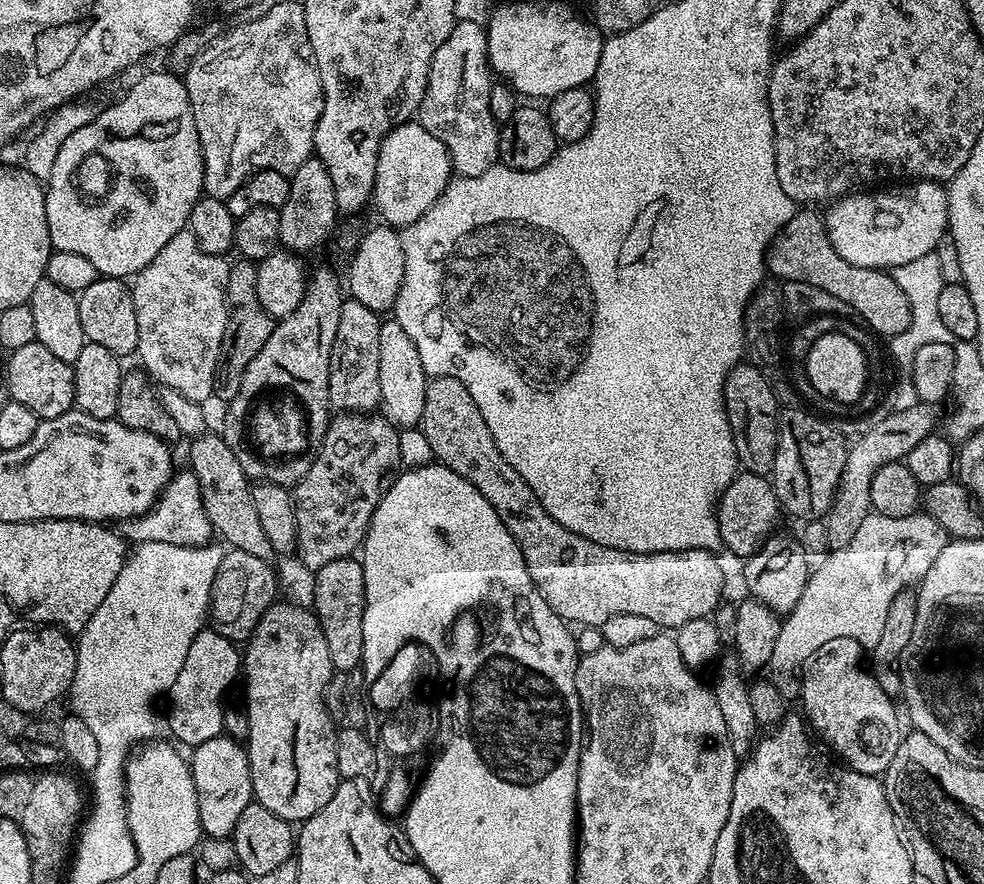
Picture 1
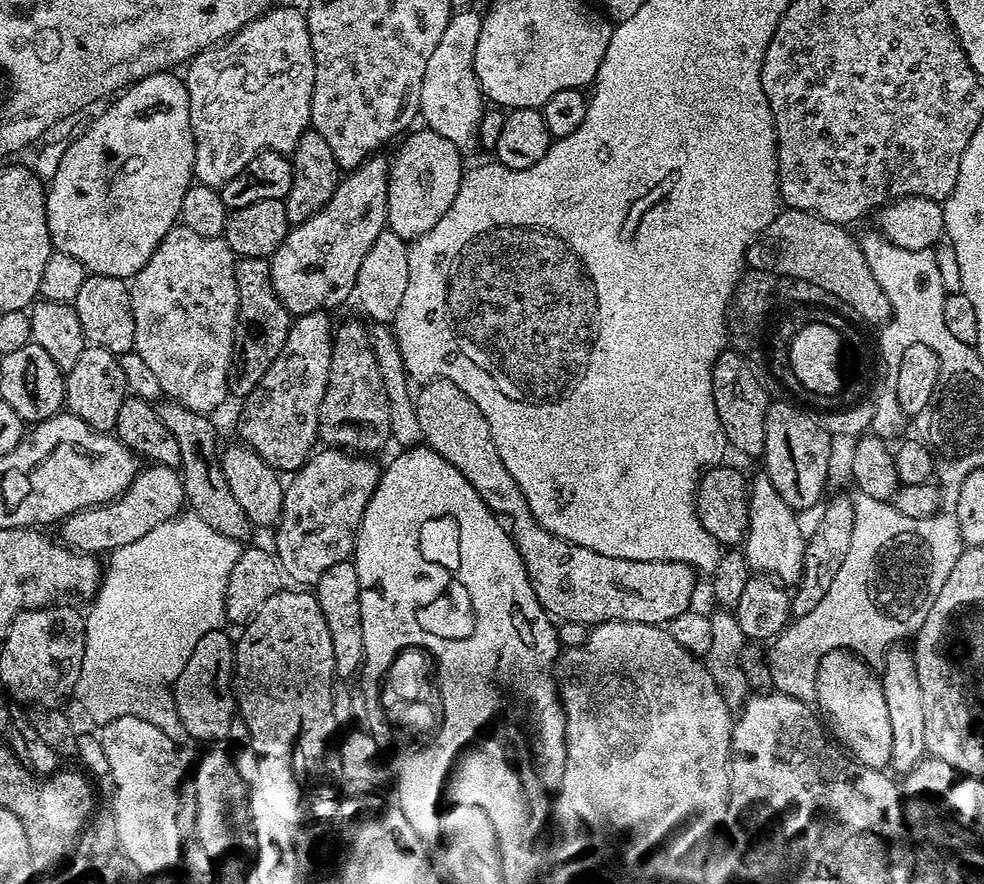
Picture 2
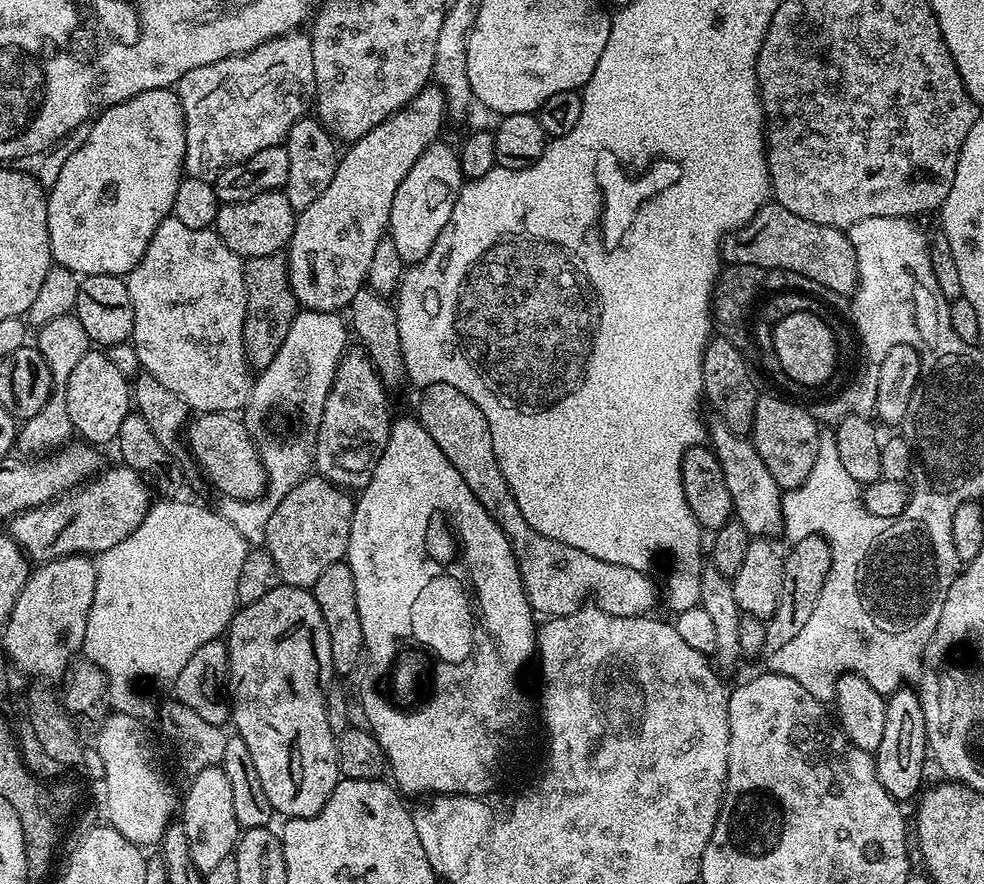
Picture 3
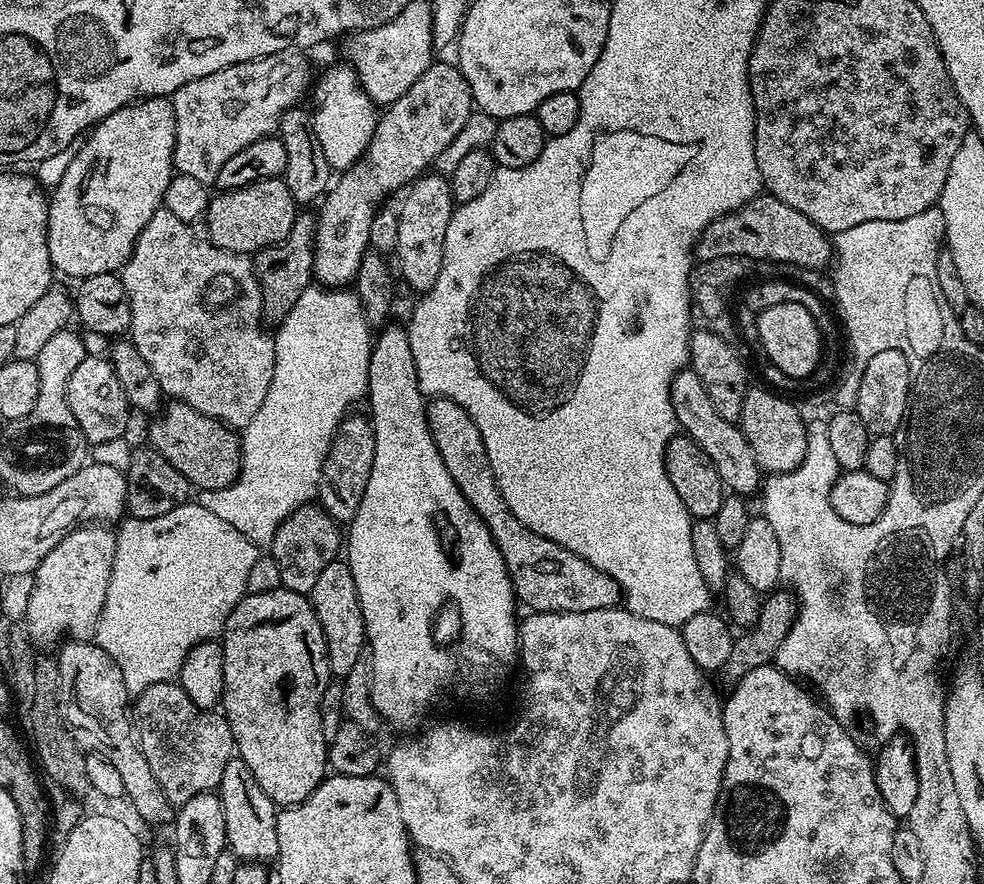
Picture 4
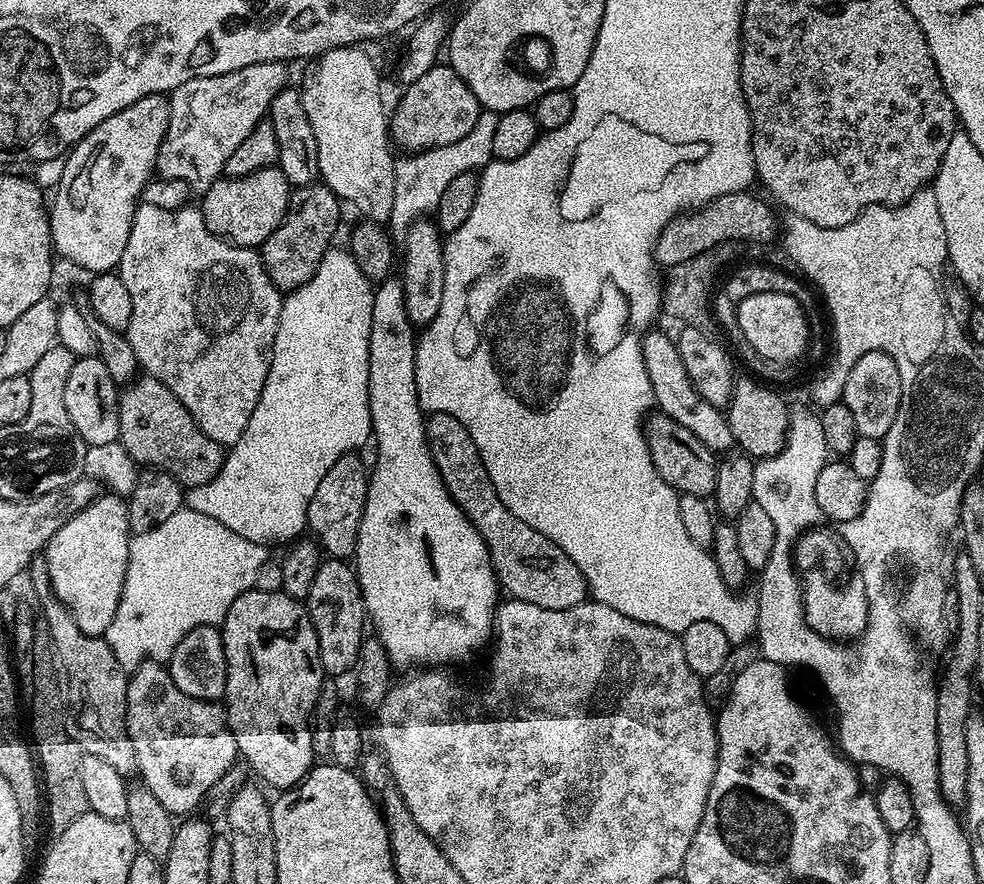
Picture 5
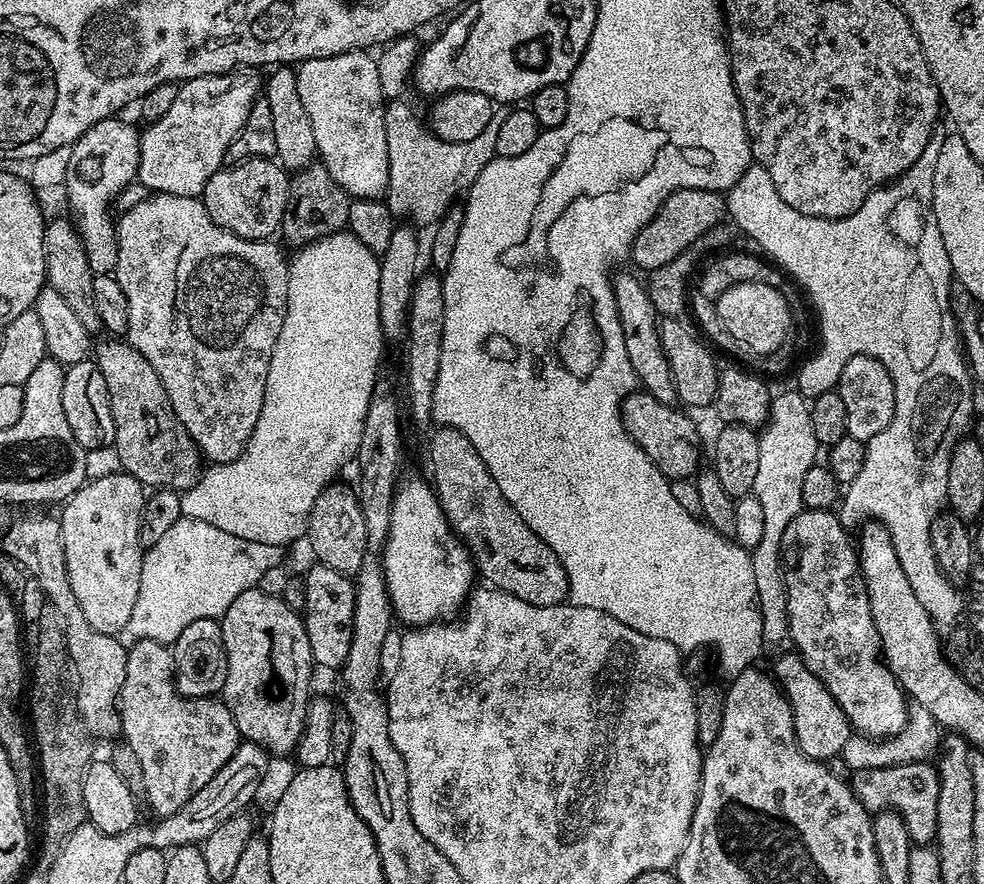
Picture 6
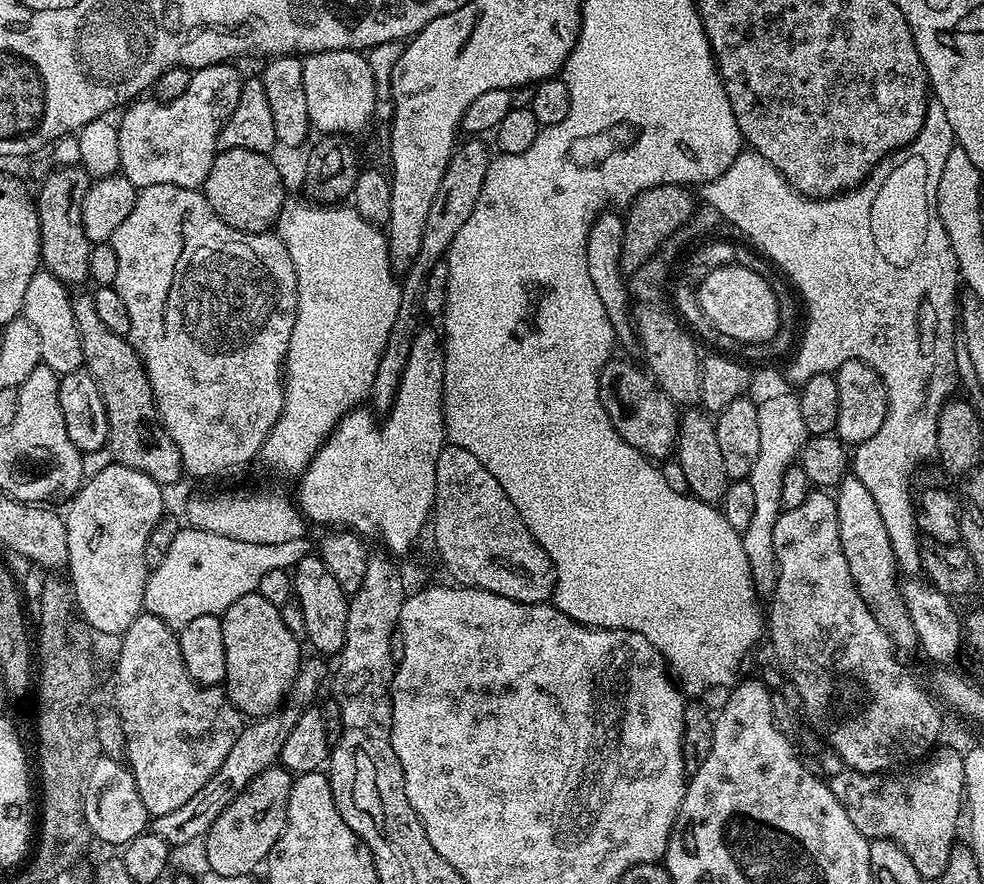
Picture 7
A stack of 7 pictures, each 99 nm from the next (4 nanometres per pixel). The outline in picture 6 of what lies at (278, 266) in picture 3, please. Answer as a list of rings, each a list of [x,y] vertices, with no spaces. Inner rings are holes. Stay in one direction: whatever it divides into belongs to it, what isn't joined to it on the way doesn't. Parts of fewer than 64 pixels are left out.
[[[313,162],[289,179],[282,236],[295,246],[303,246],[311,244],[313,240],[320,240],[323,236],[343,232],[348,226],[351,205],[348,192],[342,190],[334,178],[330,178],[330,170],[326,170],[319,162]]]

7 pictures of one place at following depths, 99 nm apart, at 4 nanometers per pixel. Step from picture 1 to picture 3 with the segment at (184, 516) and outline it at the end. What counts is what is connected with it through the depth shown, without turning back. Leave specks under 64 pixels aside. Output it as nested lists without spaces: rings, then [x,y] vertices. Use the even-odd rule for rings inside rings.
[[[106,468],[84,483],[61,492],[52,503],[12,517],[10,535],[29,561],[47,562],[64,556],[99,554],[110,550],[110,546],[118,546],[122,538],[130,538],[130,534],[142,526],[154,503],[154,496],[148,493],[149,481],[132,468]]]

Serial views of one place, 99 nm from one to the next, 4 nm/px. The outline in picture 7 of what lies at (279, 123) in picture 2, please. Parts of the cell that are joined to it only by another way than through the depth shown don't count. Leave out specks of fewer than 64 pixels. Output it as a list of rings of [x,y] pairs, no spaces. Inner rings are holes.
[[[225,62],[197,68],[186,94],[165,104],[155,98],[140,98],[123,109],[124,117],[116,129],[119,171],[137,190],[159,184],[194,189],[203,185],[218,151],[218,134],[238,106],[242,75],[236,67]]]

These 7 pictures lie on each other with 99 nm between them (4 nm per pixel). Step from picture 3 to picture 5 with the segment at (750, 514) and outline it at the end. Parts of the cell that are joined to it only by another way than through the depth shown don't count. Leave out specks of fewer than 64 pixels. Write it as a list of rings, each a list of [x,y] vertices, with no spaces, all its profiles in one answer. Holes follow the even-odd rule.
[[[656,331],[645,332],[640,342],[646,378],[650,378],[655,407],[663,416],[674,418],[674,422],[686,426],[686,430],[690,430],[690,434],[694,434],[694,438],[698,438],[698,442],[702,442],[702,446],[706,446],[711,452],[727,453],[734,444],[727,415],[721,409],[710,406],[710,402],[706,402],[706,398],[702,398],[698,390],[694,390],[694,382],[690,382],[686,366],[682,366],[682,354],[678,354],[675,339]]]

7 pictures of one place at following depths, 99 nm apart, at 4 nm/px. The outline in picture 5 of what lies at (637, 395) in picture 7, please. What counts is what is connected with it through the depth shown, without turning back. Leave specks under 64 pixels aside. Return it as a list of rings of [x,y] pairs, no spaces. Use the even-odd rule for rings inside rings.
[[[656,410],[644,421],[644,437],[650,450],[650,458],[654,462],[654,470],[662,474],[662,482],[670,485],[679,495],[708,498],[715,493],[717,453],[702,446],[702,442],[698,442],[698,438],[694,438],[694,434],[686,430],[686,426]]]

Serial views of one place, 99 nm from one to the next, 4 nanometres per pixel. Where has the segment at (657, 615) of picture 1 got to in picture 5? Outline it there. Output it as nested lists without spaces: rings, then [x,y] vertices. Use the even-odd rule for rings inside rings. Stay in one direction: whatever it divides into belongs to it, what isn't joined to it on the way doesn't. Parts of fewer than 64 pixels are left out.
[[[434,412],[427,417],[426,431],[428,449],[442,482],[478,534],[482,534],[501,589],[513,600],[530,602],[546,610],[566,610],[585,603],[590,593],[578,566],[574,566],[550,538],[538,534],[534,526],[526,526],[522,518],[514,518],[514,514],[502,506],[502,498],[498,498],[498,490],[494,490],[494,482],[490,482],[490,474],[486,474],[478,446],[474,446],[474,438],[470,438],[466,426],[462,426],[458,418],[450,418],[450,414]]]

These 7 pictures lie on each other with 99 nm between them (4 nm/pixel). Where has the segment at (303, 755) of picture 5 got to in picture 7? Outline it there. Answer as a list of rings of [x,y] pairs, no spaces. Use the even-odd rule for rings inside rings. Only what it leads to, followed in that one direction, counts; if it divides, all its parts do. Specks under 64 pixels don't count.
[[[255,591],[238,598],[220,616],[222,642],[226,642],[226,674],[223,687],[233,706],[248,718],[269,716],[284,703],[302,663],[301,641],[282,622],[277,605]]]

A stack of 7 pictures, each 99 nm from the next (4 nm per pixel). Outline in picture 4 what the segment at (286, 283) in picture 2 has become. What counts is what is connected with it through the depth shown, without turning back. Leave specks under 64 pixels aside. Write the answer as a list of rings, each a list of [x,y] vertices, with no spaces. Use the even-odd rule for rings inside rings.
[[[434,62],[426,70],[426,74],[422,74],[422,78],[418,78],[418,82],[414,82],[414,86],[410,86],[410,90],[406,90],[406,94],[402,94],[402,98],[387,105],[379,113],[376,129],[364,155],[357,164],[353,164],[352,167],[345,168],[339,173],[340,181],[338,181],[338,176],[319,205],[321,208],[316,216],[316,235],[312,246],[314,254],[312,270],[315,279],[323,287],[343,288],[355,281],[358,266],[362,266],[362,258],[370,250],[370,222],[374,222],[378,209],[387,201],[384,199],[391,192],[398,191],[397,193],[399,193],[401,190],[407,189],[413,180],[420,179],[437,163],[439,155],[461,133],[462,126],[474,111],[472,95],[474,95],[473,89],[468,85],[466,78],[455,63]]]

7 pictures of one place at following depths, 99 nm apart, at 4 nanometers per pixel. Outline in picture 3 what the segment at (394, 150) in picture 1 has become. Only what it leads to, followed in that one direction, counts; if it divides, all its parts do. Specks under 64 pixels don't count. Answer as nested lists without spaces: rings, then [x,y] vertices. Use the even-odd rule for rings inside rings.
[[[444,143],[431,144],[418,162],[410,166],[410,174],[402,178],[402,186],[394,194],[394,206],[390,206],[387,235],[408,266],[428,257],[438,234],[442,234],[442,226],[450,222],[450,210],[454,210],[454,202],[465,183],[457,149]]]

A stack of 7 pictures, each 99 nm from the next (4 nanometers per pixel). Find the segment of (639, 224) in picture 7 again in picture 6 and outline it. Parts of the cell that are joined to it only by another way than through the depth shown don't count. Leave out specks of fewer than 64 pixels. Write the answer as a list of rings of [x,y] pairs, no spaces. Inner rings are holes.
[[[705,188],[678,190],[666,197],[660,203],[654,218],[650,218],[650,222],[646,222],[642,230],[638,230],[632,243],[631,263],[636,263],[641,268],[639,269],[641,273],[650,274],[666,266],[666,262],[678,258],[678,254],[682,254],[698,238],[702,238],[711,228],[715,228],[725,216],[726,200],[721,193],[707,192]]]

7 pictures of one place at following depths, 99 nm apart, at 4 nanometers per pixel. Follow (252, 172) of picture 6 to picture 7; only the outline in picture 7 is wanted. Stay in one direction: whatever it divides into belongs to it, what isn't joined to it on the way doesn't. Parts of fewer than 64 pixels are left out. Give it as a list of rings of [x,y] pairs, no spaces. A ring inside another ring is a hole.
[[[254,150],[217,151],[202,191],[214,214],[218,214],[222,222],[234,226],[234,230],[266,232],[277,227],[286,197],[284,180],[272,158],[271,155]]]

